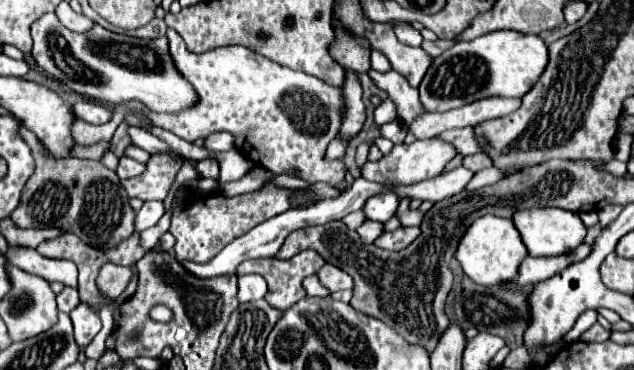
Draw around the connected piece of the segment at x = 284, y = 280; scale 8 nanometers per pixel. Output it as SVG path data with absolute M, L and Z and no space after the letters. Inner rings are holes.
M302 250L296 256L288 258L288 260L280 260L280 258L260 258L260 260L246 260L238 266L236 274L244 276L244 274L260 274L266 278L268 282L268 292L266 292L266 302L270 306L274 306L276 310L288 310L290 306L294 306L298 300L306 298L306 290L302 286L302 280L310 274L316 274L320 268L324 266L324 258L316 252L316 250Z

